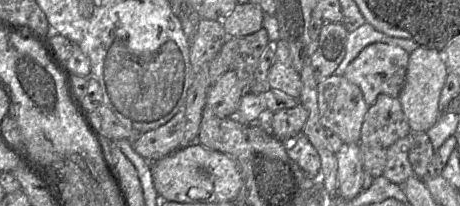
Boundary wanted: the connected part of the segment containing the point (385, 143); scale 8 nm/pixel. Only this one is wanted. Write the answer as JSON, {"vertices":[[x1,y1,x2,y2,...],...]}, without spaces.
{"vertices":[[380,95,364,117,359,143,363,147,386,150,410,133,411,129,399,98]]}

